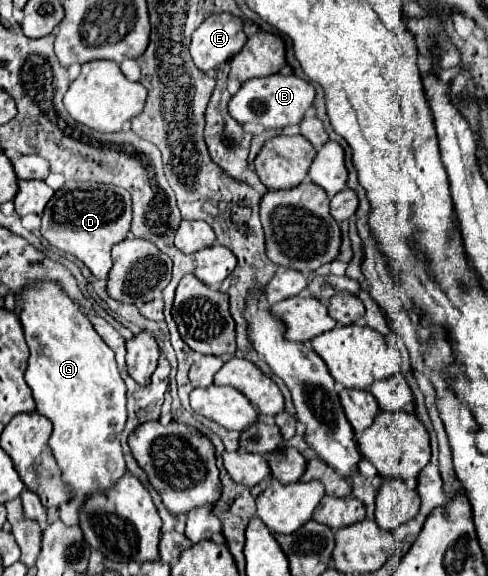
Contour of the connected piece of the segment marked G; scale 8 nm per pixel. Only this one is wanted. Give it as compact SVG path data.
M34 280L28 282L18 294L18 318L22 322L26 342L30 348L26 384L32 388L36 412L54 422L50 436L50 448L54 450L56 462L62 470L64 482L72 486L72 498L84 502L88 494L96 490L112 488L112 484L126 472L126 464L120 448L120 432L126 422L126 384L116 368L114 352L104 344L104 340L92 328L88 316L82 308L62 290L54 280Z

